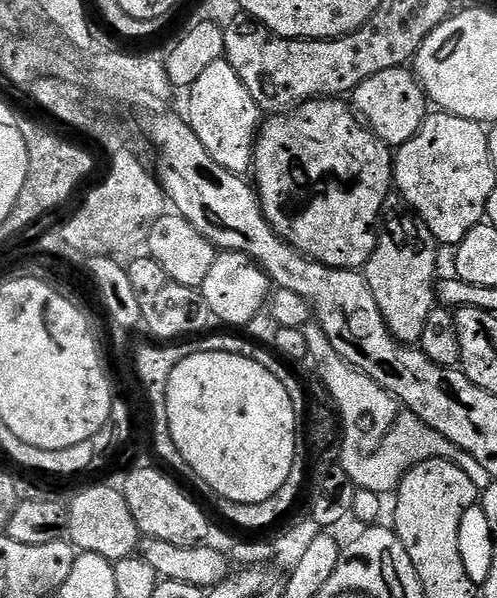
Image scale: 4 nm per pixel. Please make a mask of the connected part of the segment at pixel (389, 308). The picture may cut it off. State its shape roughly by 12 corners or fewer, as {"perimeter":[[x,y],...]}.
{"perimeter":[[416,217],[390,220],[363,273],[402,344],[435,305],[439,244]]}

